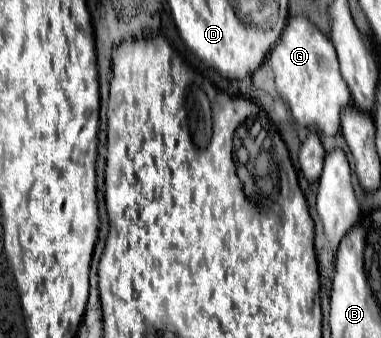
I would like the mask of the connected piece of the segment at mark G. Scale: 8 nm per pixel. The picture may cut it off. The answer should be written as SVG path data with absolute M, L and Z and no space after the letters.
M289 17L275 49L269 55L275 85L291 109L297 125L319 127L325 135L337 135L341 129L341 111L351 105L349 87L345 85L333 43L305 17Z

